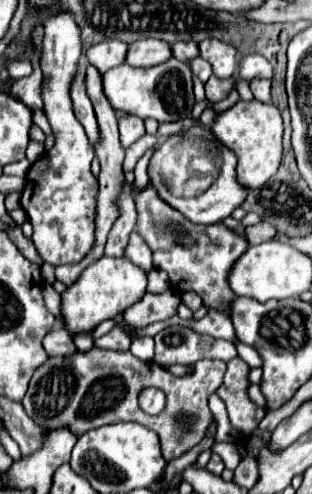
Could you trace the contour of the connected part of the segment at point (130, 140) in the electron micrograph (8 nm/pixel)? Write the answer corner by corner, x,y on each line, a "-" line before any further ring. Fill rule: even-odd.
121,117
119,119
119,135
121,135
121,143
123,143
123,149
127,149
129,145
133,145
139,137
145,135
145,125
143,125
143,119
139,117

